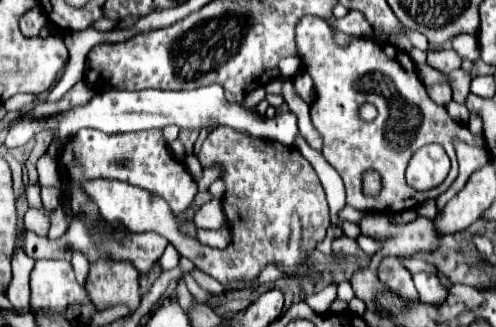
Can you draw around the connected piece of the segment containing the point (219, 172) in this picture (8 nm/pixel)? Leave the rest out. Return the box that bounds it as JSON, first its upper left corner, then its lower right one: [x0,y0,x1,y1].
[198,163,224,191]

